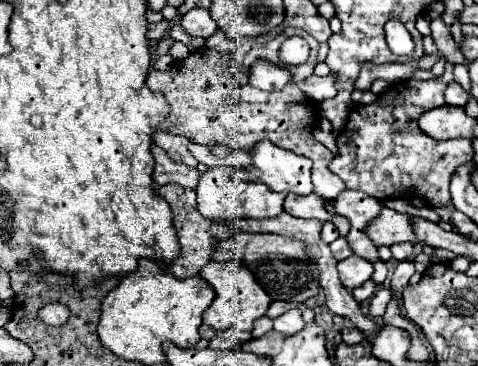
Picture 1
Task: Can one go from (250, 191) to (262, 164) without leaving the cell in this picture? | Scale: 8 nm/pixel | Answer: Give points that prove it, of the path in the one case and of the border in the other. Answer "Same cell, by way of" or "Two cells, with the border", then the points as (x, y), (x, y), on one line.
Two cells, with the border (237, 169), (237, 173), (234, 175), (236, 179), (262, 182), (262, 185), (266, 185), (266, 189), (278, 193), (287, 193)

